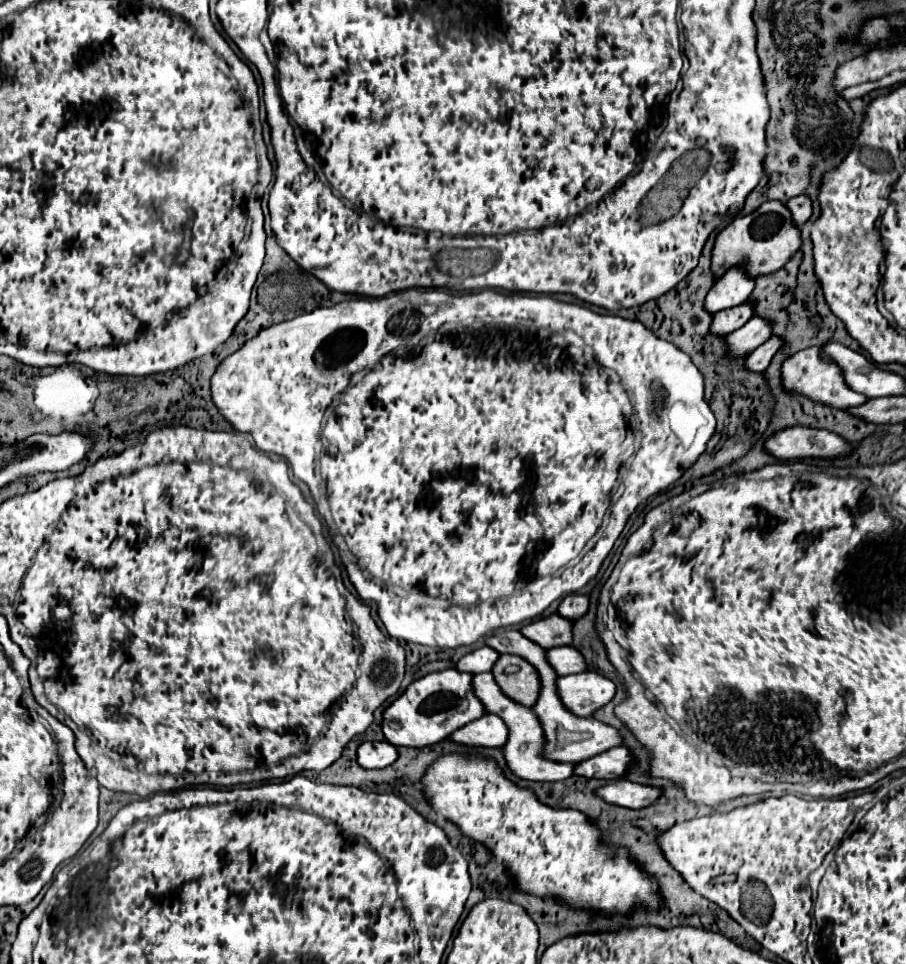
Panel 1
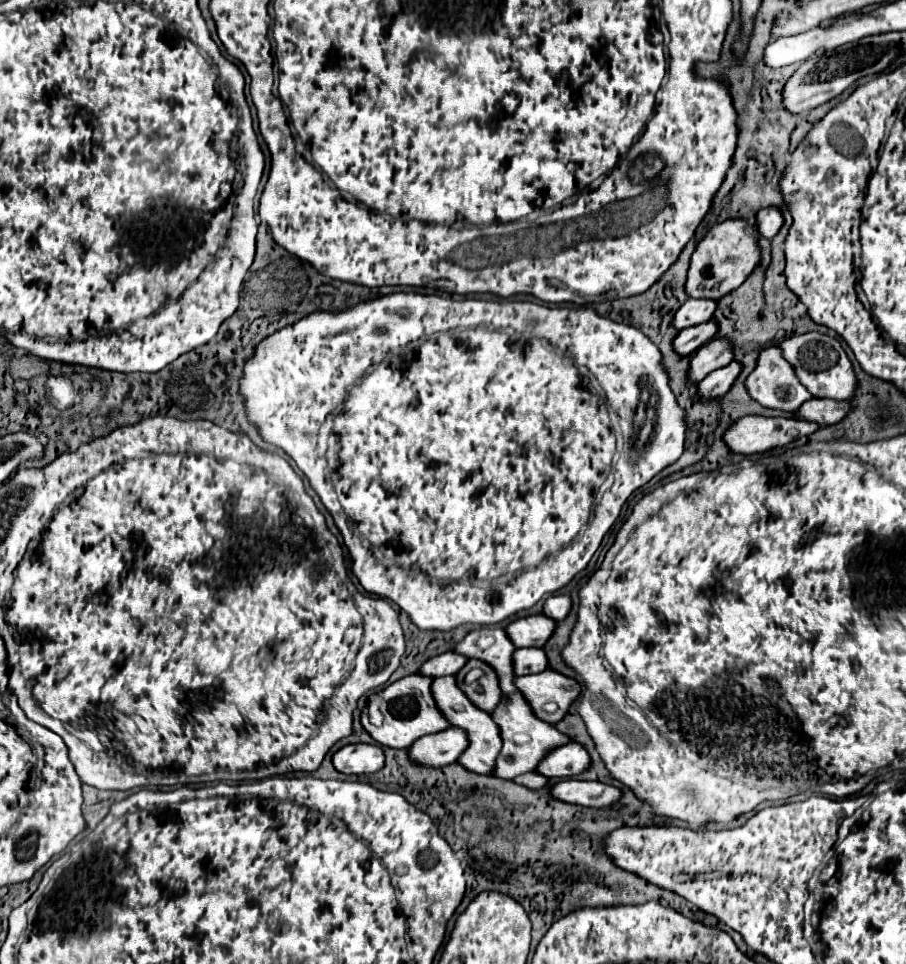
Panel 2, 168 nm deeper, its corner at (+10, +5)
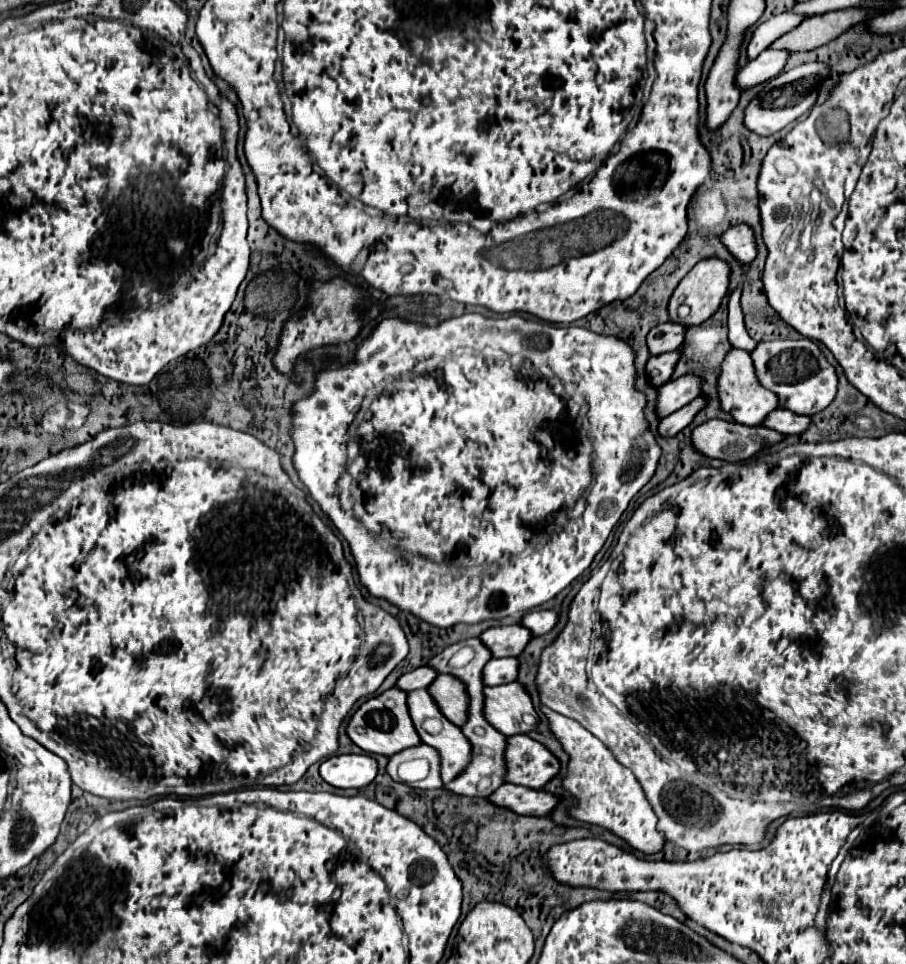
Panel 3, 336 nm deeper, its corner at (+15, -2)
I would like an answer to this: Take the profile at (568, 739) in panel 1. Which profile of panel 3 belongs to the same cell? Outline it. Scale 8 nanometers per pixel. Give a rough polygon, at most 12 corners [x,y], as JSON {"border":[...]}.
{"border":[[469,695],[461,727],[469,767],[443,785],[465,797],[491,795],[505,777],[505,735],[483,719],[483,695]]}

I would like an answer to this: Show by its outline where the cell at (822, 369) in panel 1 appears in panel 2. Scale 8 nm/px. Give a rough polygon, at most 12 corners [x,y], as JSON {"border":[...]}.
{"border":[[778,346],[746,380],[762,406],[794,412],[814,398]]}

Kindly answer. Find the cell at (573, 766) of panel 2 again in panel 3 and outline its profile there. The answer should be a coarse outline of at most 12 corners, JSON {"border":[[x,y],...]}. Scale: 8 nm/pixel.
{"border":[[527,735],[507,737],[505,783],[541,789],[559,761]]}

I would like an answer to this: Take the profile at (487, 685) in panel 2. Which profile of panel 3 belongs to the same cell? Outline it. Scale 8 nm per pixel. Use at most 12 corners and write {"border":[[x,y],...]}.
{"border":[[437,675],[427,691],[453,725],[467,721],[459,679]]}

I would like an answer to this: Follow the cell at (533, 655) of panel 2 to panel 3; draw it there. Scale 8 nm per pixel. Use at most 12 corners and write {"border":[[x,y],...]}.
{"border":[[515,657],[489,659],[483,669],[487,687],[517,679]]}

